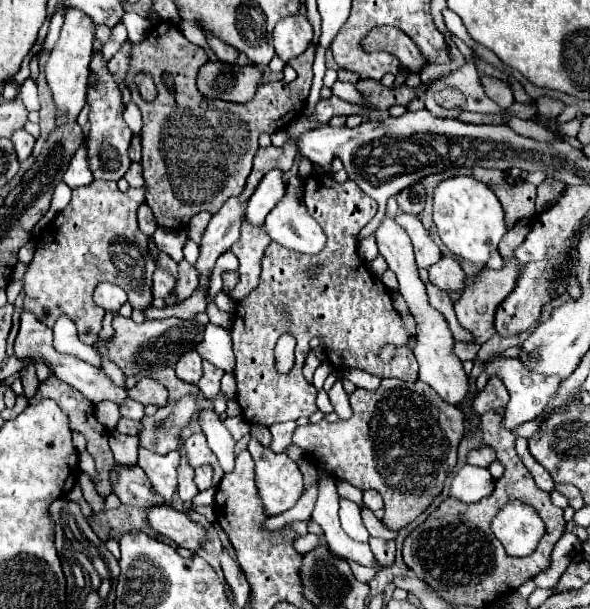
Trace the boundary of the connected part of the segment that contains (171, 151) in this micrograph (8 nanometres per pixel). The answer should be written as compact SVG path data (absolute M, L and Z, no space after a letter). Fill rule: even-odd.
M156 23L146 39L142 43L132 43L130 49L130 69L128 77L124 81L124 85L130 88L132 95L132 103L138 105L142 119L144 119L144 127L142 127L142 175L146 181L146 203L150 205L150 209L154 211L154 219L158 223L158 227L188 227L188 221L200 213L200 211L208 211L208 213L216 213L230 197L236 197L242 193L244 185L246 185L246 177L250 175L252 169L252 159L258 151L258 137L265 132L272 134L277 130L276 122L284 119L284 125L292 121L292 117L296 117L300 113L300 109L304 109L304 103L308 99L310 93L310 85L312 85L312 63L314 63L314 45L310 45L310 49L306 53L302 53L300 57L291 59L288 64L296 66L298 77L284 85L284 83L262 83L258 87L258 93L254 95L252 101L248 103L226 103L226 101L206 101L198 91L196 91L196 75L198 69L206 63L206 53L202 47L192 45L178 27L174 27L172 23ZM138 71L148 71L154 77L156 89L158 89L158 97L152 103L146 103L138 97L138 89L133 83L133 78Z

